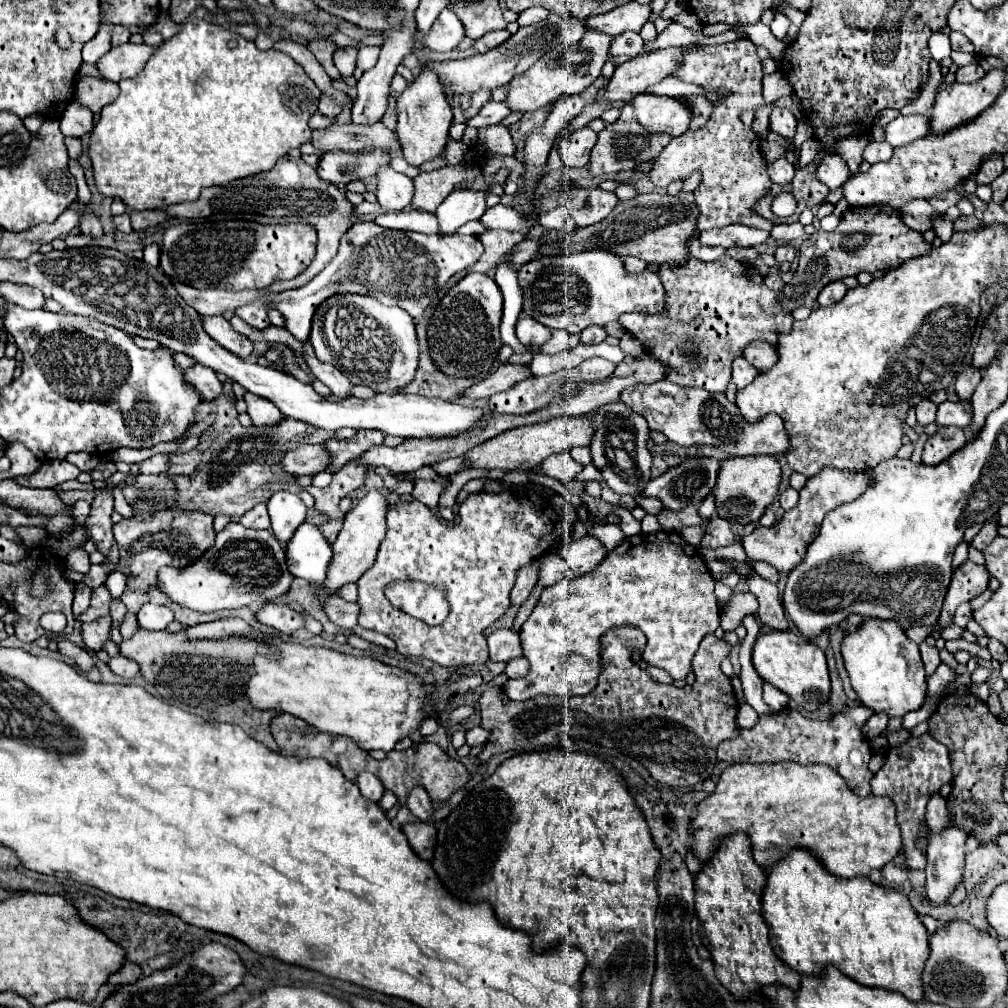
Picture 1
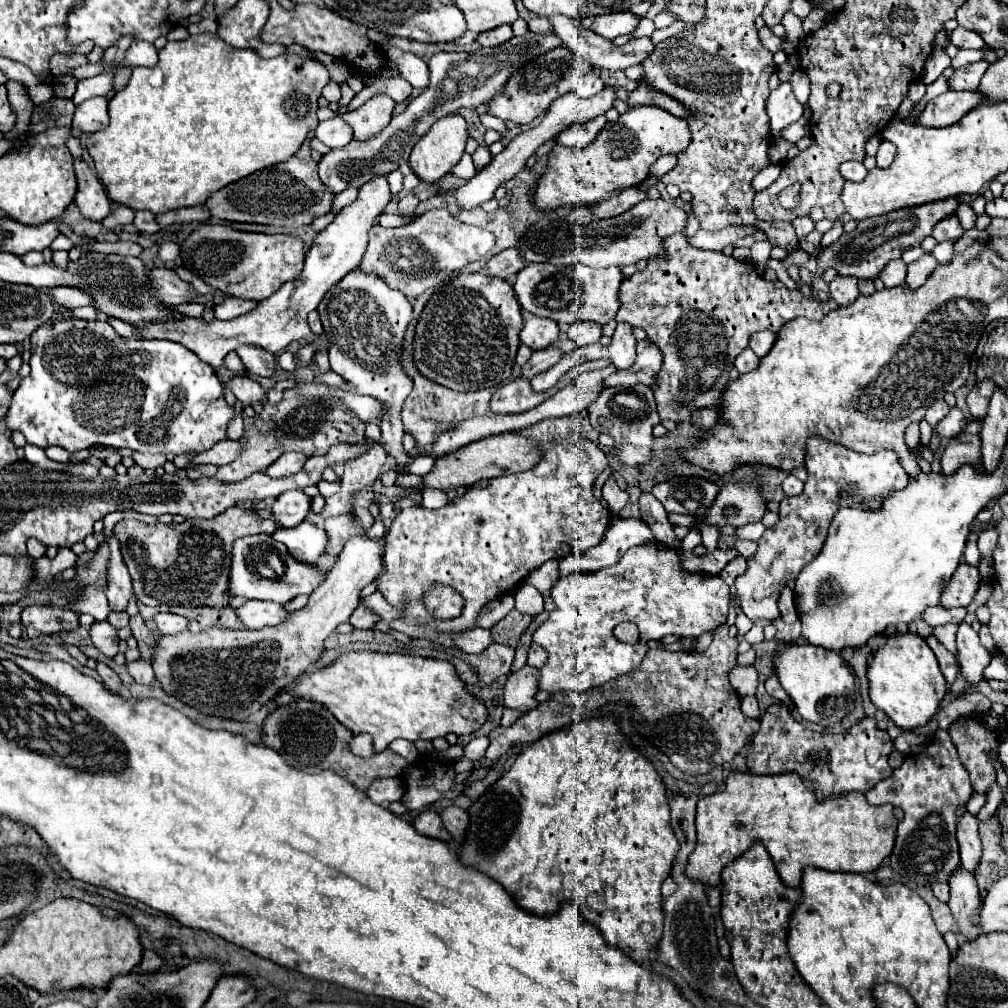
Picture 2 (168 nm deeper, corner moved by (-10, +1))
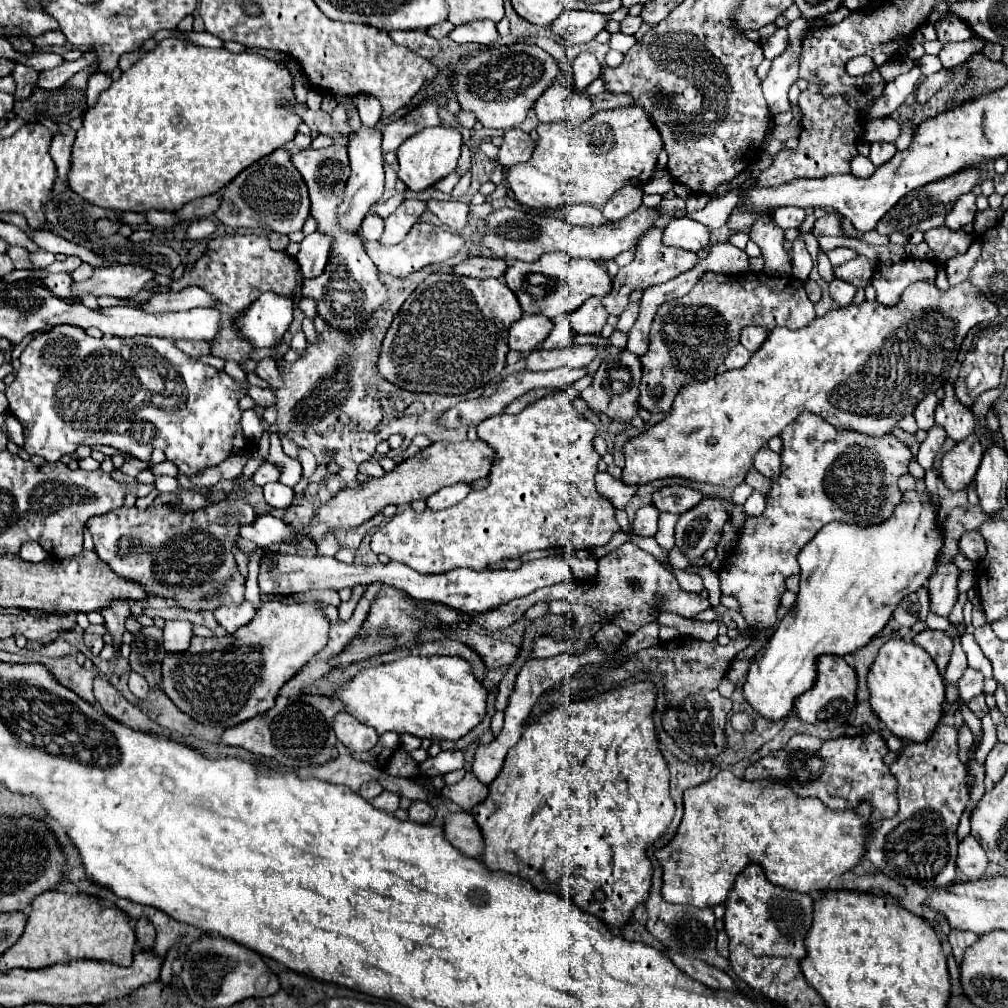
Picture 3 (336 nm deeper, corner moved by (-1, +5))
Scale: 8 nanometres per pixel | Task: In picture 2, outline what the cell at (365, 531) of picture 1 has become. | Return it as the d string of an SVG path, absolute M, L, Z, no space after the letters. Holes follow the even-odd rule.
M366 531L350 537L320 587L312 591L306 607L290 613L290 619L282 627L264 627L258 631L208 627L200 633L180 631L176 635L160 635L152 657L156 679L168 695L200 713L246 719L262 705L268 705L276 693L288 687L294 677L308 671L320 657L324 639L340 623L346 623L360 605L362 587L380 575L382 553L380 537L368 537Z

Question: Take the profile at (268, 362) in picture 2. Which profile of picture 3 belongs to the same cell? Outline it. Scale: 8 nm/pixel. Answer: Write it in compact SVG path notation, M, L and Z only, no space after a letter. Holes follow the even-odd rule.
M261 359L261 361L259 361L259 367L255 369L255 373L257 373L261 379L265 379L265 381L269 383L269 387L279 389L279 387L283 385L283 377L281 377L281 373L277 371L277 365L275 365L273 359Z

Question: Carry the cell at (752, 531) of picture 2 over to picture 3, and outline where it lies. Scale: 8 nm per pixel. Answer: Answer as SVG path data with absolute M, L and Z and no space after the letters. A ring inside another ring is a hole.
M753 489L753 493L751 493L749 499L745 501L745 515L749 515L749 517L761 515L763 507L765 507L765 495L763 495L761 491Z

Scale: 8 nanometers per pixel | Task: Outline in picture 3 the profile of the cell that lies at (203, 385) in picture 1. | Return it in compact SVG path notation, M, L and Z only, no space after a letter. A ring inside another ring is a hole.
M249 387L249 397L261 405L261 407L273 407L275 405L275 393L271 389L259 389L259 387Z

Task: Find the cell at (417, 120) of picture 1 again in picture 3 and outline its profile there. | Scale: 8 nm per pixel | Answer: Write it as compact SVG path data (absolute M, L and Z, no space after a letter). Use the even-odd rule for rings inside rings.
M445 125L425 127L417 135L411 135L409 139L405 139L405 143L397 149L397 157L399 157L399 173L397 175L411 191L423 191L423 189L435 185L437 181L441 181L443 177L447 177L457 167L459 155L461 155L459 131L445 127Z

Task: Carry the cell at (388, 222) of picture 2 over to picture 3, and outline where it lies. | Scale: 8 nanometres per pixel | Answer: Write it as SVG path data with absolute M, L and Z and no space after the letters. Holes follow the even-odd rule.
M369 213L365 219L363 219L363 225L361 225L361 235L365 235L365 241L377 241L383 233L383 219Z

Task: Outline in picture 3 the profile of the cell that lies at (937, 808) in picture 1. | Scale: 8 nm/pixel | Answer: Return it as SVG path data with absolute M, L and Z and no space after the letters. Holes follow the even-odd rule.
M967 835L965 841L959 843L959 857L957 857L957 867L969 877L969 879L979 879L985 875L985 869L989 865L989 859L983 851L983 847L973 839L973 835Z

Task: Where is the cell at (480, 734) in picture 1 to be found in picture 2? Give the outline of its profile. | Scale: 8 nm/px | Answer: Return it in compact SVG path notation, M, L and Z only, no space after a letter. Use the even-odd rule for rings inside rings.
M476 737L476 739L472 739L472 741L464 747L464 757L470 759L470 761L478 761L480 757L484 757L488 745L490 745L490 739L488 739L488 737Z

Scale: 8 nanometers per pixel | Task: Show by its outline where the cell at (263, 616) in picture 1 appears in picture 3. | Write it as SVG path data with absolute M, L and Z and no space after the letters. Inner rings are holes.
M249 601L241 603L241 605L221 605L213 611L217 623L229 633L233 635L239 627L247 625L253 617L255 617L255 609Z

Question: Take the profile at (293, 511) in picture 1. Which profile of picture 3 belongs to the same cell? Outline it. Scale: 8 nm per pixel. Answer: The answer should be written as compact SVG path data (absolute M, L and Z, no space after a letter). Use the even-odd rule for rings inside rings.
M279 481L277 483L267 483L263 487L263 491L265 491L265 501L275 509L289 507L291 501L293 501L293 495L295 495L291 487L287 487L287 485L279 483Z

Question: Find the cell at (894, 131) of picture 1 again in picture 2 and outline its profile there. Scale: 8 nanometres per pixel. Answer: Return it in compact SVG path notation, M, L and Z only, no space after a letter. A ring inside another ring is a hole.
M948 91L926 103L924 111L916 119L916 127L950 127L950 123L962 119L966 111L978 107L980 103L982 97L978 97L978 91Z

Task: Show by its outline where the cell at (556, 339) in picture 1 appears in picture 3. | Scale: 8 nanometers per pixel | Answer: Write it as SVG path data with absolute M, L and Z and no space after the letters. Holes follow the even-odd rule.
M587 299L575 313L571 313L571 323L577 335L597 335L607 323L607 309L601 299Z

